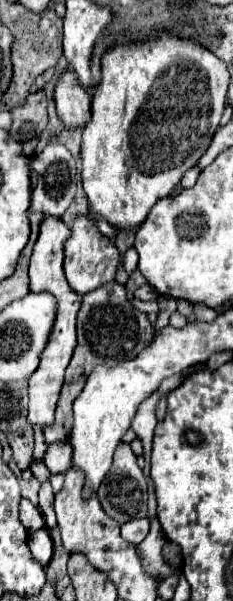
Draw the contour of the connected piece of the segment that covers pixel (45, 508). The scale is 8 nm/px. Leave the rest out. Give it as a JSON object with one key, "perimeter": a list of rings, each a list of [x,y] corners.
{"perimeter":[[[45,482],[39,490],[39,508],[43,512],[43,518],[45,518],[45,526],[51,530],[57,526],[55,522],[55,512],[53,512],[53,492],[51,492],[51,486],[49,482]]]}

